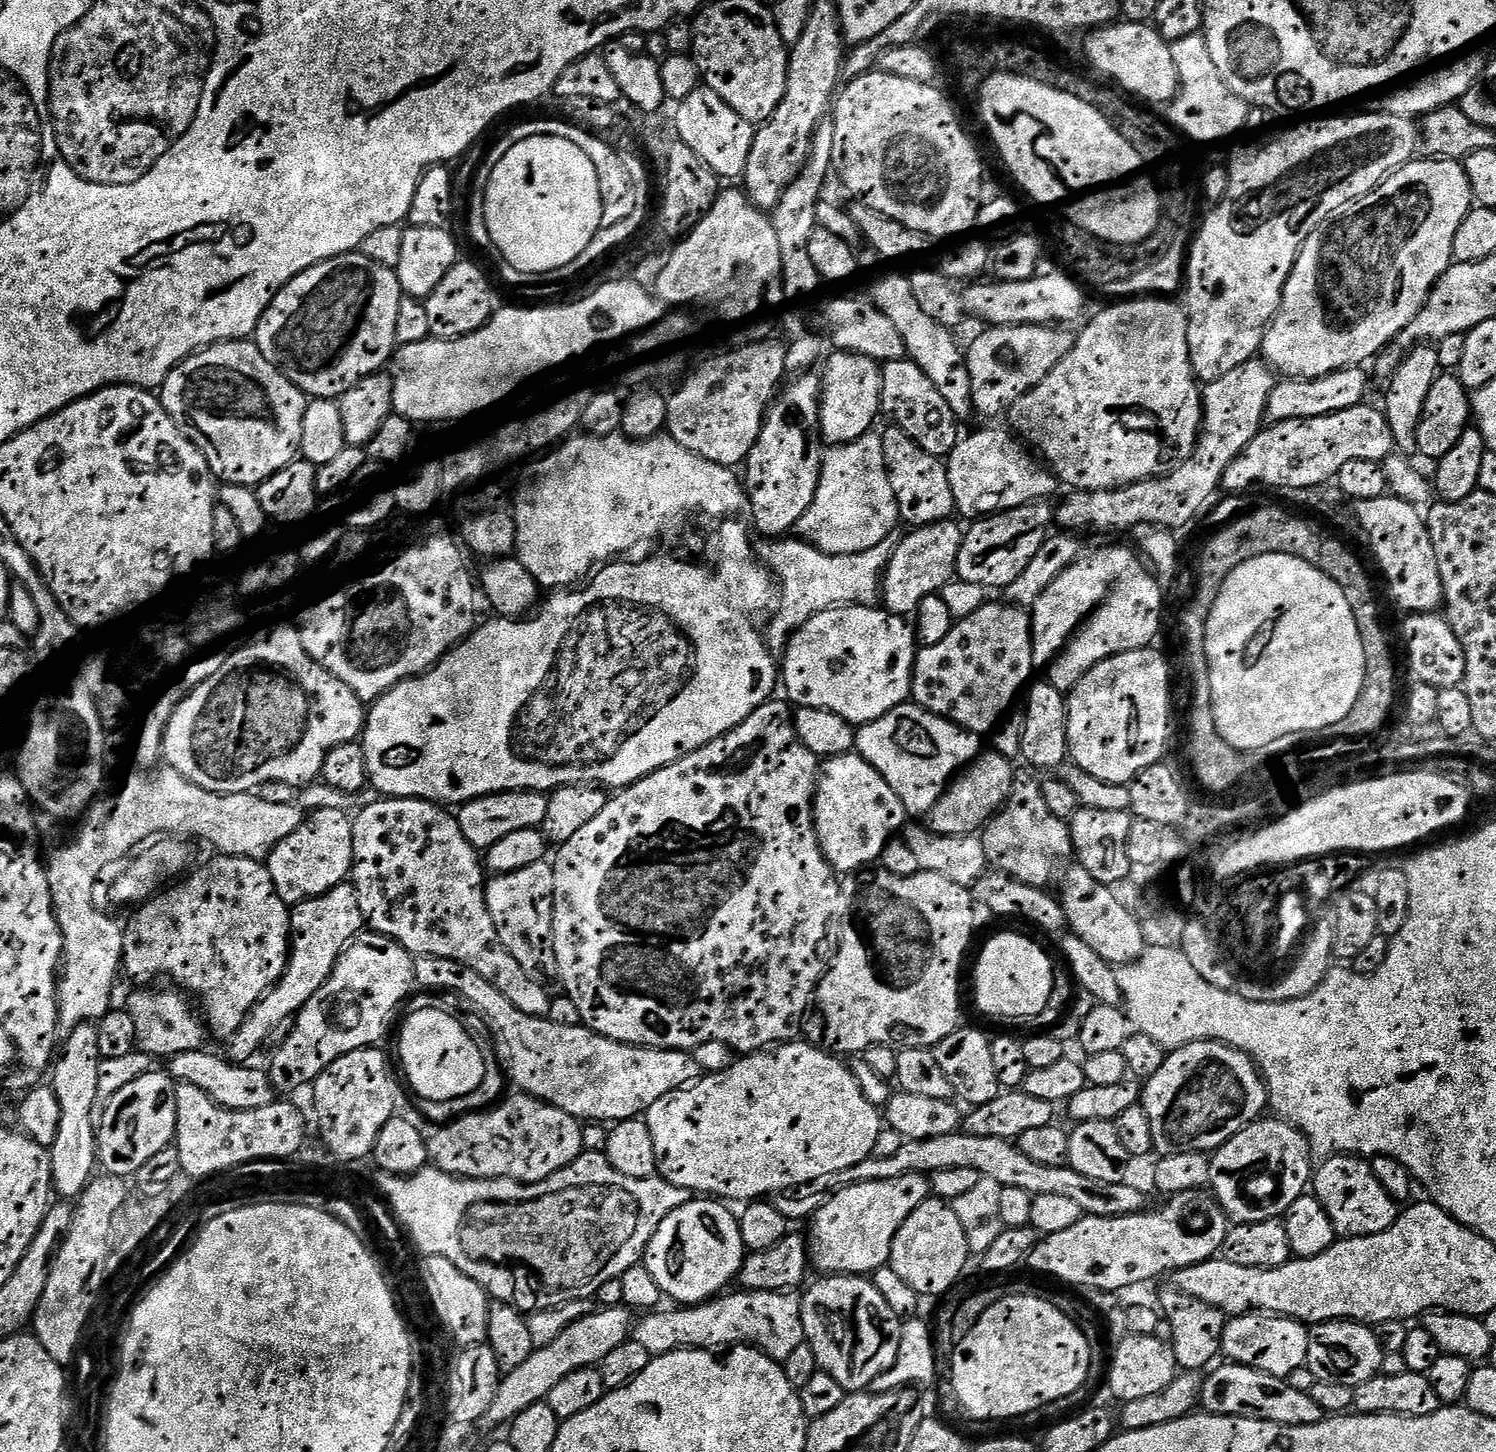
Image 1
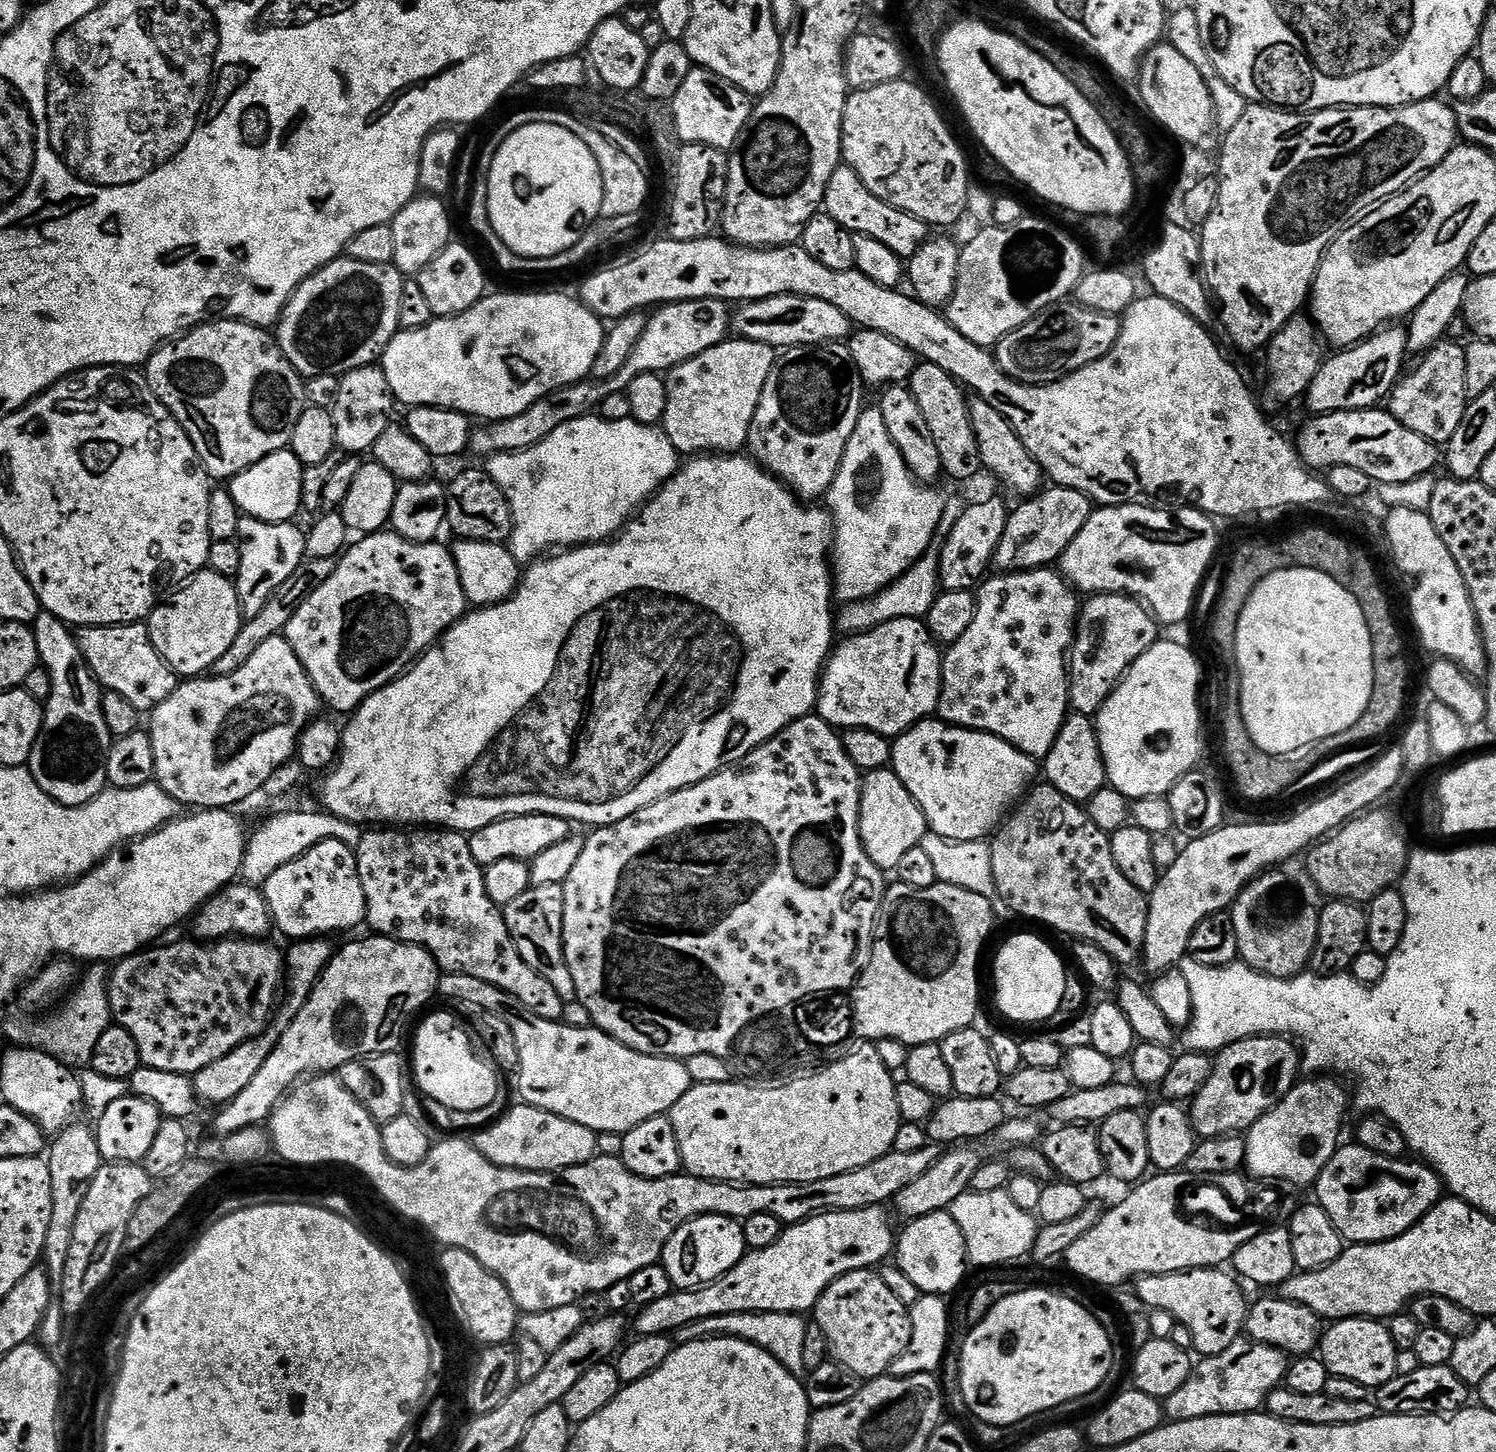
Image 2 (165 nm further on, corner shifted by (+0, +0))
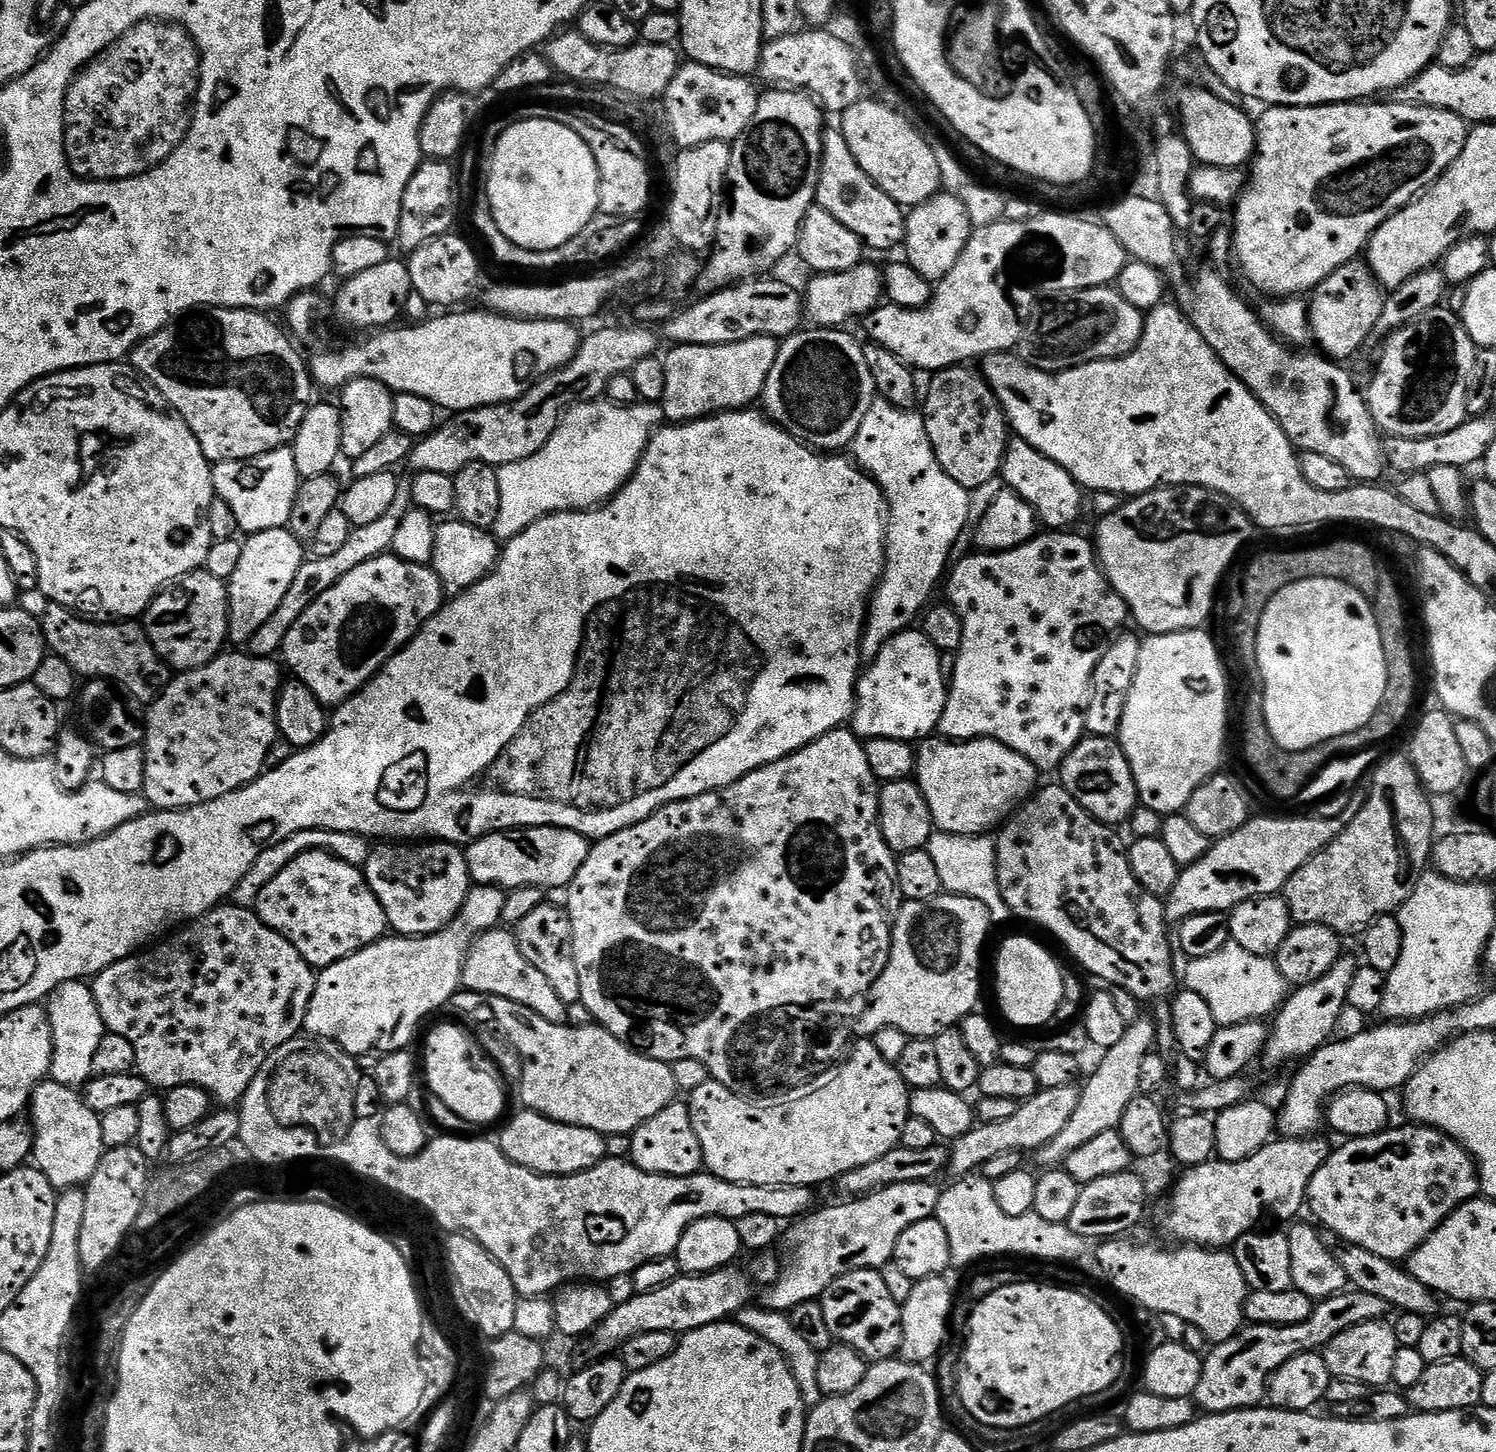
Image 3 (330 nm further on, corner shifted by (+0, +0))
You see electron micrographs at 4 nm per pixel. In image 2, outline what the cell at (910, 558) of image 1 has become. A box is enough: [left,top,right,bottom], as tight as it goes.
[939,500,1009,592]

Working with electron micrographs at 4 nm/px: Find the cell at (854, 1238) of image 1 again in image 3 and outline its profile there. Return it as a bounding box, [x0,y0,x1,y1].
[947,1084,1081,1178]

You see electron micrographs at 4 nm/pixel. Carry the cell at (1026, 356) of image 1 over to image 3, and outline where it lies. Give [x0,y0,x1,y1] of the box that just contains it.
[1018,286,1145,372]

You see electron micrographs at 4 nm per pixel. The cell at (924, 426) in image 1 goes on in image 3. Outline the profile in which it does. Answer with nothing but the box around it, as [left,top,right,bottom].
[922,366,1010,490]

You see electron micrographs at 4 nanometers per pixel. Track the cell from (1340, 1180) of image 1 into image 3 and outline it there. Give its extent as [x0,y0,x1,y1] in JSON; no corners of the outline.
[1306,1126,1480,1262]

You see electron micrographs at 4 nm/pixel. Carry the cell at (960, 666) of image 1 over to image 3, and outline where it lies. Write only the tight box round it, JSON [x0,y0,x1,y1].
[938,530,1130,770]

